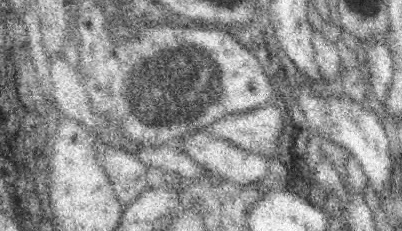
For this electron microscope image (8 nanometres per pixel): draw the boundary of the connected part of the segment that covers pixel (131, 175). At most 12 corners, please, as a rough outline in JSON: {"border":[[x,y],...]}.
{"border":[[93,127],[99,156],[121,207],[148,188],[146,165],[135,154],[105,143]]}

